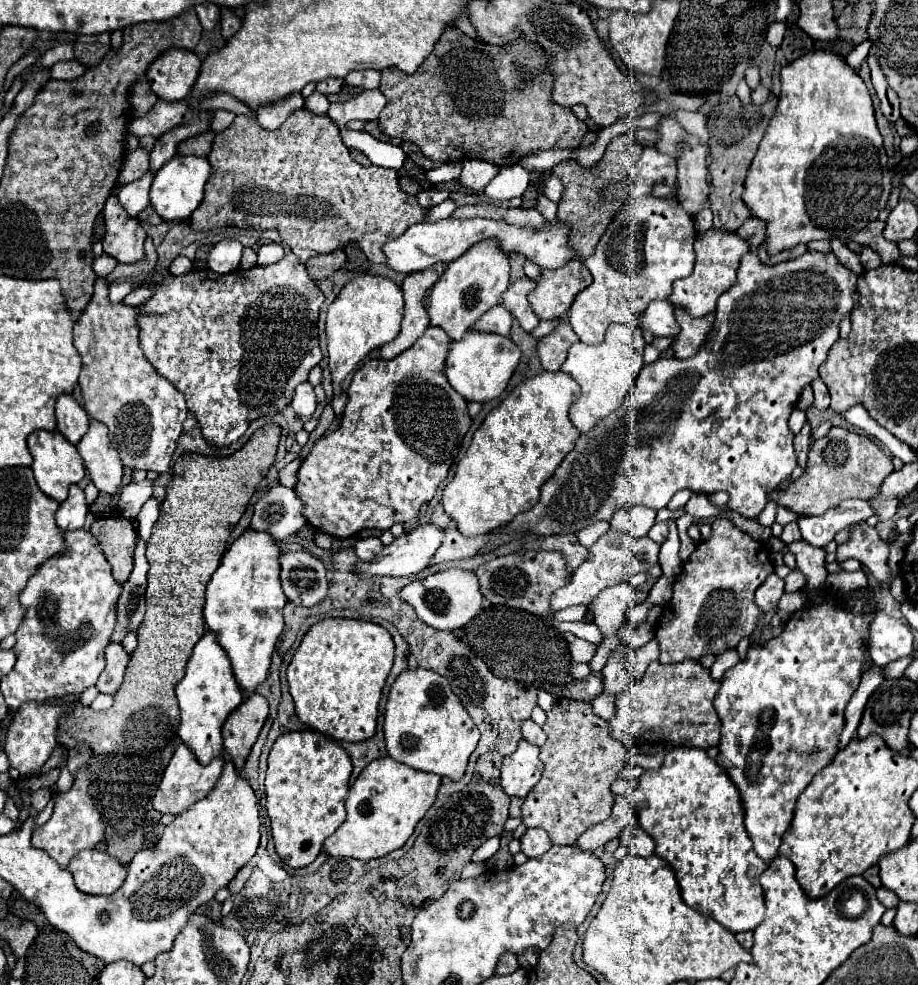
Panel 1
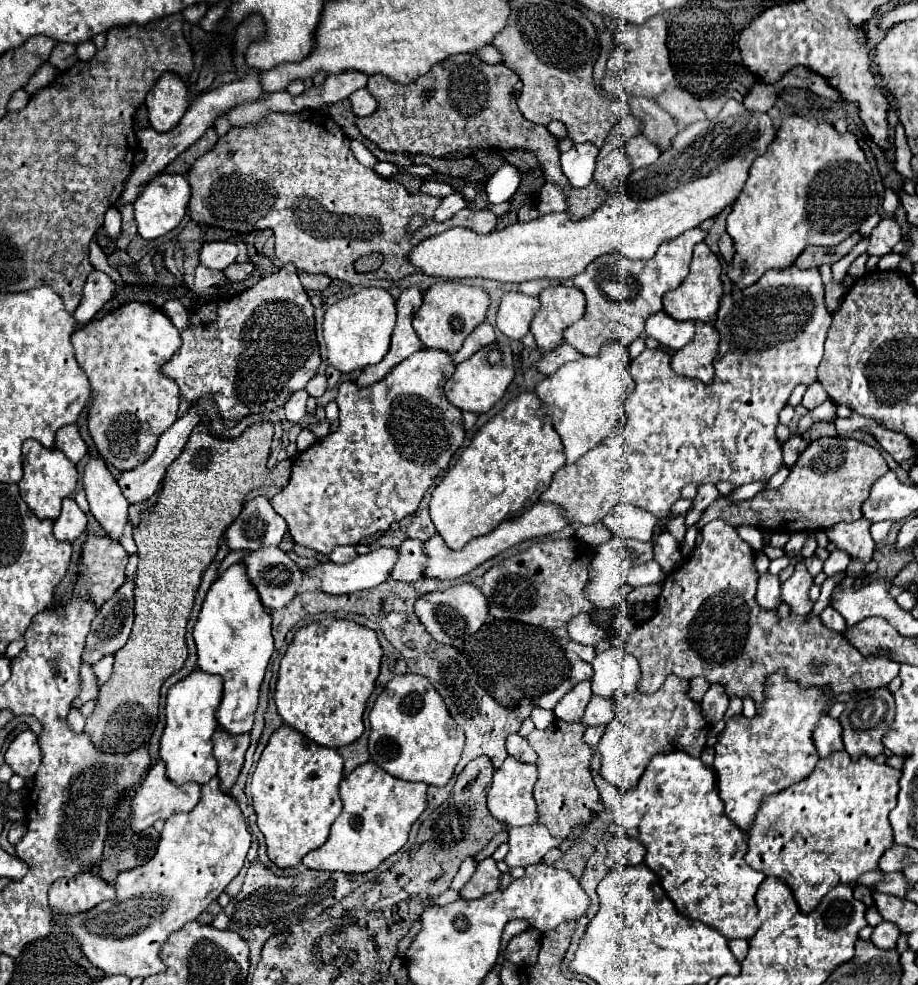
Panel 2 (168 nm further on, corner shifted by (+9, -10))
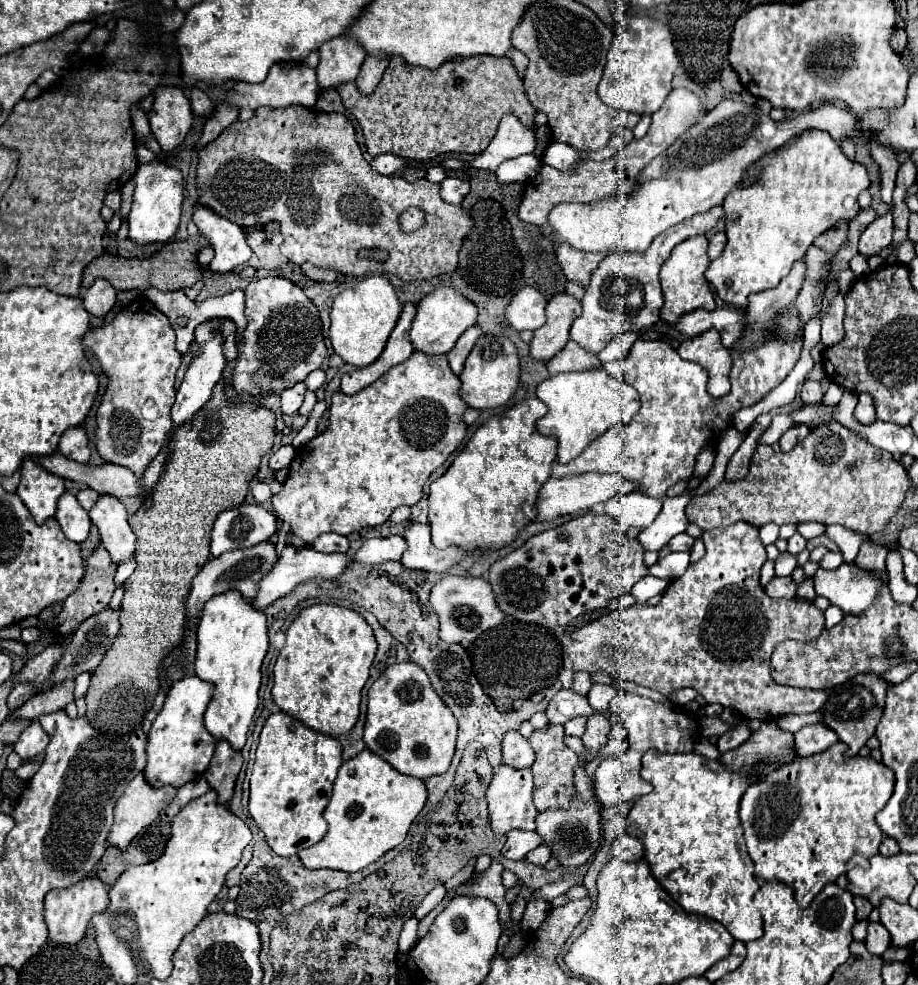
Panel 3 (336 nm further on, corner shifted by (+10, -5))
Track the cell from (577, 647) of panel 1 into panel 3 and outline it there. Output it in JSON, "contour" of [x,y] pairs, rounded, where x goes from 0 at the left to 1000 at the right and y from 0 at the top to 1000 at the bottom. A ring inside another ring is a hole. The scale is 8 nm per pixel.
{"contour":[[[634,680],[625,682],[625,694],[623,694],[623,701],[625,701],[625,703],[630,703],[630,705],[641,705],[643,696],[645,696],[645,690],[643,690],[643,684],[641,684],[641,682],[634,682]]]}

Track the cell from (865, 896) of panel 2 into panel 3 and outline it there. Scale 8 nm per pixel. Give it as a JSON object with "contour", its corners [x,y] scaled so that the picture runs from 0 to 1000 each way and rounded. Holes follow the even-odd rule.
{"contour":[[[930,910],[930,916],[932,916],[932,932],[935,934],[943,934],[946,928],[952,924],[950,916],[943,914],[941,910]]]}

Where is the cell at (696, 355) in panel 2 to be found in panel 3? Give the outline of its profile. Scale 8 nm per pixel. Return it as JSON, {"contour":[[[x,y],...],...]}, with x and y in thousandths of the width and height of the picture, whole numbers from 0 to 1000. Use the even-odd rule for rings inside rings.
{"contour":[[[771,335],[758,343],[749,343],[739,351],[739,359],[745,365],[760,368],[773,382],[771,400],[782,404],[795,398],[793,378],[795,378],[795,359],[786,349],[782,335]]]}

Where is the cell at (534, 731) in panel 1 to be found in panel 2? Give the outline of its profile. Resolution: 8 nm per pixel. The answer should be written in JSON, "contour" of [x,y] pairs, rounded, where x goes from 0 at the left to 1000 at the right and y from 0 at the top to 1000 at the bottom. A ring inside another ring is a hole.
{"contour":[[[563,744],[552,748],[552,756],[550,756],[550,758],[552,758],[552,764],[554,764],[559,771],[568,773],[568,775],[583,775],[583,771],[585,771],[585,766],[583,766],[583,762],[578,760],[578,756],[574,754],[574,750],[565,748]]]}

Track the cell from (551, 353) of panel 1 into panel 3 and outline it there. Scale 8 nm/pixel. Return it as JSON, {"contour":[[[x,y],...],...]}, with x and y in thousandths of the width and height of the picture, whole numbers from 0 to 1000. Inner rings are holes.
{"contour":[[[619,345],[619,349],[599,368],[595,368],[595,372],[597,372],[597,378],[603,382],[610,378],[621,378],[621,376],[651,374],[654,365],[647,359],[632,353],[625,345]]]}

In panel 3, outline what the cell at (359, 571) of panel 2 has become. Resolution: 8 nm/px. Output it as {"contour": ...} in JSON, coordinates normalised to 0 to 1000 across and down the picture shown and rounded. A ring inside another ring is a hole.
{"contour":[[[314,552],[309,556],[309,560],[305,562],[303,566],[303,573],[298,575],[296,583],[290,583],[290,587],[283,591],[283,601],[281,601],[281,607],[277,607],[277,615],[281,619],[288,619],[292,613],[301,611],[303,607],[309,607],[312,603],[316,603],[325,593],[329,591],[336,591],[340,587],[344,589],[357,589],[357,591],[366,591],[383,573],[386,569],[379,564],[379,562],[351,562],[351,560],[344,560],[342,556],[333,554],[333,556],[322,556],[318,552]]]}

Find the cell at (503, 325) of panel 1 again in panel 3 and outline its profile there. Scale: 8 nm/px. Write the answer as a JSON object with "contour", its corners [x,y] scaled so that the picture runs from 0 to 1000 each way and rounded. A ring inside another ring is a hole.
{"contour":[[[521,329],[514,331],[514,333],[510,333],[510,335],[499,343],[497,351],[486,359],[486,361],[488,361],[488,368],[490,368],[492,376],[495,376],[495,380],[501,380],[501,378],[503,378],[505,368],[508,368],[512,355],[514,355],[514,351],[519,349],[519,345],[521,345],[525,339],[527,339],[527,335],[525,335]]]}

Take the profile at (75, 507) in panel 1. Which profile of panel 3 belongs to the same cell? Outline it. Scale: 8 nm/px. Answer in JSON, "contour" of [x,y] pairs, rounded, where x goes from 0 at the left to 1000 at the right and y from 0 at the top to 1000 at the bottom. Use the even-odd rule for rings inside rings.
{"contour":[[[68,502],[68,506],[63,508],[63,520],[59,524],[68,536],[68,540],[72,542],[74,548],[78,550],[92,550],[96,540],[98,540],[98,524],[96,520],[85,512],[81,502]]]}

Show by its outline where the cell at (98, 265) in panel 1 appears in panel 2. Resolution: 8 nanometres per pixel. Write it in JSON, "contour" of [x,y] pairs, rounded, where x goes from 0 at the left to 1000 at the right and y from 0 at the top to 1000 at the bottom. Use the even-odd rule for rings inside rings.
{"contour":[[[99,275],[99,279],[95,281],[95,287],[93,287],[93,293],[90,293],[90,304],[88,304],[88,310],[84,312],[84,316],[80,318],[84,328],[93,330],[97,328],[103,318],[114,312],[117,306],[121,306],[125,302],[125,285],[110,277],[110,275]]]}

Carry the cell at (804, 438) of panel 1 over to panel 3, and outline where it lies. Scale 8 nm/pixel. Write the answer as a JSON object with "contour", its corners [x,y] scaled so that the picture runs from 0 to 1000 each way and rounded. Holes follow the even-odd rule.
{"contour":[[[865,432],[865,435],[861,435],[861,437],[856,437],[856,439],[852,441],[847,453],[850,453],[852,459],[861,459],[861,457],[863,457],[871,447],[876,447],[880,441],[882,441],[882,435],[880,435],[880,432]]]}

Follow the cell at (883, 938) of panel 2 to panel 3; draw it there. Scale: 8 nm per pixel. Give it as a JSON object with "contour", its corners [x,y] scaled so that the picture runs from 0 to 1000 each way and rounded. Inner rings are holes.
{"contour":[[[954,936],[954,938],[946,938],[946,950],[943,950],[943,960],[946,960],[946,964],[950,966],[950,969],[954,969],[954,971],[961,971],[963,969],[963,964],[969,960],[969,956],[972,956],[972,952],[969,952],[969,948],[967,948],[967,944],[959,938],[959,936]]]}

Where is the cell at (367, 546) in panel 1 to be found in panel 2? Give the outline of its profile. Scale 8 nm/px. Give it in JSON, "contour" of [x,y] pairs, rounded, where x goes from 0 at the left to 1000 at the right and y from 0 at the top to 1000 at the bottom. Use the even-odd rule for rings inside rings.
{"contour":[[[365,555],[363,561],[358,563],[358,568],[361,568],[363,572],[378,572],[378,570],[382,570],[387,563],[389,563],[387,555]]]}

